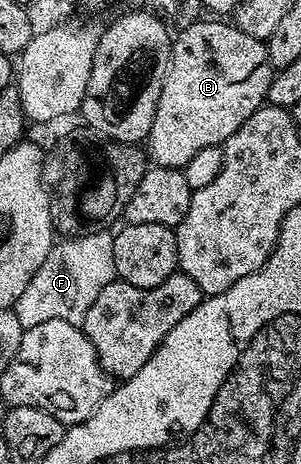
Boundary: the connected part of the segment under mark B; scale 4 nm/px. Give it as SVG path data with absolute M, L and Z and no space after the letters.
M206 18L210 20L198 20L195 24L190 24L182 33L173 37L170 45L170 61L168 62L168 70L164 78L164 90L160 90L160 102L156 106L156 118L152 118L152 130L146 136L144 141L145 151L148 153L149 159L160 168L180 168L191 160L199 150L205 150L208 146L221 146L225 144L226 139L232 134L236 134L236 130L240 130L240 126L244 126L244 122L248 118L252 118L252 114L260 107L266 104L266 95L268 94L268 86L272 82L275 69L270 67L270 59L268 58L268 50L266 49L265 40L257 40L252 38L252 34L244 34L244 30L240 30L238 25L233 22L227 22L222 18Z

